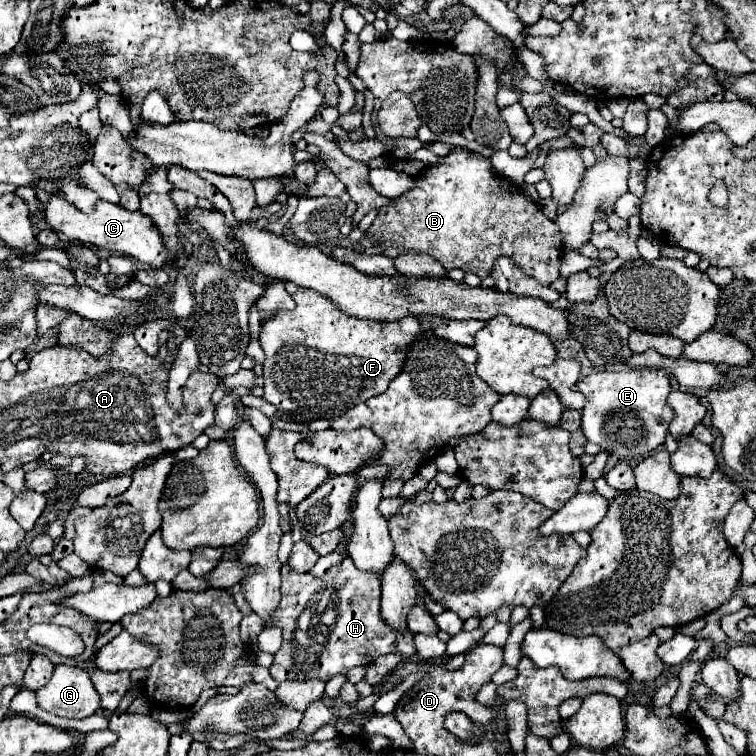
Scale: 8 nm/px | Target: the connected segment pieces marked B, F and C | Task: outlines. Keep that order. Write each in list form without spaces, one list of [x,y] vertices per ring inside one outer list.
[[[459,146],[437,166],[427,166],[415,178],[413,190],[381,208],[367,234],[377,240],[375,244],[383,244],[379,254],[389,258],[407,250],[425,252],[447,270],[459,268],[479,278],[489,276],[499,256],[509,256],[527,276],[551,284],[559,276],[563,254],[557,224],[515,184],[501,180],[489,158]]]
[[[291,284],[291,298],[297,304],[295,310],[273,312],[261,322],[259,344],[265,352],[263,398],[275,404],[277,410],[289,414],[293,412],[307,420],[337,418],[337,414],[343,414],[355,404],[385,392],[393,376],[401,370],[405,350],[419,334],[423,334],[423,330],[419,328],[419,320],[413,316],[401,318],[397,322],[359,320],[337,310],[325,296],[295,284]]]
[[[51,195],[45,208],[43,208],[43,218],[51,226],[53,232],[61,234],[69,242],[75,242],[77,240],[77,242],[83,242],[83,244],[97,246],[101,250],[123,252],[127,256],[137,258],[139,262],[149,264],[151,268],[161,268],[171,258],[169,250],[163,246],[161,234],[157,232],[155,224],[151,222],[151,218],[147,218],[141,212],[125,210],[119,204],[111,204],[111,202],[99,200],[97,206],[95,206],[95,210],[93,210],[93,214],[85,214],[85,212],[77,210],[73,204],[67,202],[60,196]]]

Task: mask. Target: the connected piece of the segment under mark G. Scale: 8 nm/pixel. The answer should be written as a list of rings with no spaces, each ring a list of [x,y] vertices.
[[[69,664],[55,666],[49,684],[37,690],[37,704],[65,718],[87,718],[101,706],[87,670]]]

